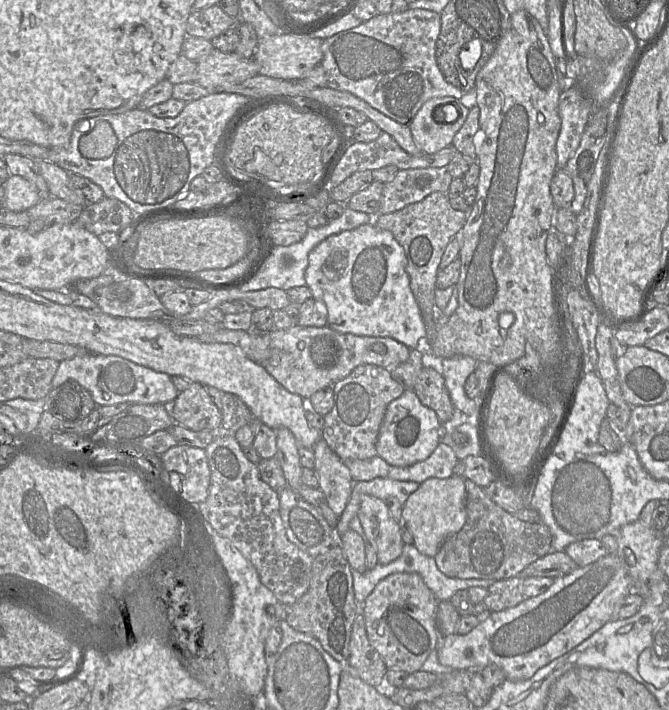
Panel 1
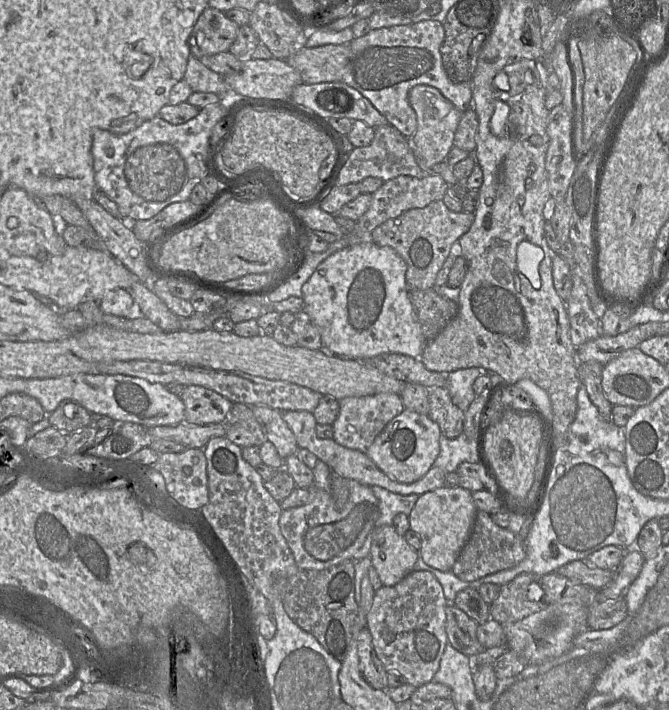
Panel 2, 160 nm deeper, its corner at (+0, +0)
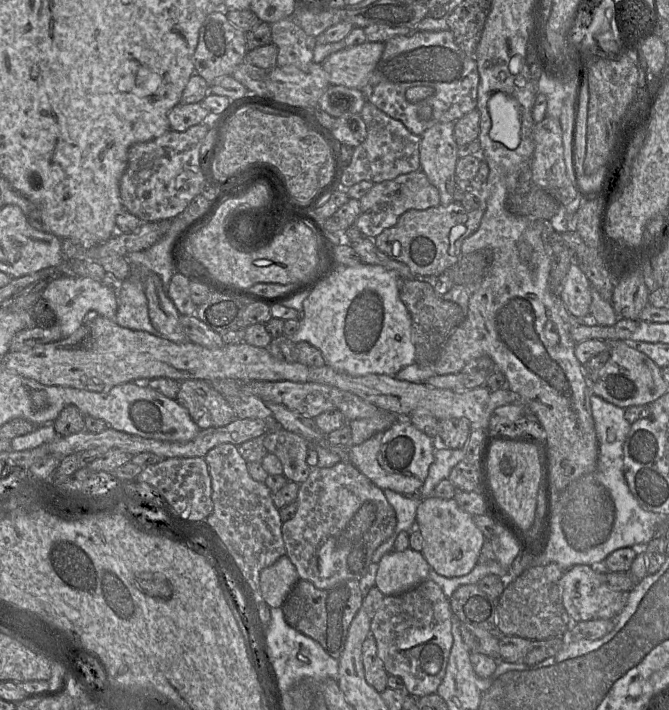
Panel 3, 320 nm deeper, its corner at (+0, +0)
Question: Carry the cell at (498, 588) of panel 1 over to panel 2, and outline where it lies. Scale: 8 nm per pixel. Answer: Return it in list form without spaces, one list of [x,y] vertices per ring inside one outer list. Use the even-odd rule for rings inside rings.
[[[521,573],[501,585],[497,598],[490,604],[491,619],[502,625],[511,624],[544,609],[548,604],[543,602],[540,577]]]

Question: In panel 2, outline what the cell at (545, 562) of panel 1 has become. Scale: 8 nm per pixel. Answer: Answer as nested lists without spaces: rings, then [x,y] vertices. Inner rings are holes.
[[[587,558],[568,562],[559,567],[556,572],[575,583],[580,583],[598,590],[609,585],[615,575],[615,571],[598,568],[588,561]]]

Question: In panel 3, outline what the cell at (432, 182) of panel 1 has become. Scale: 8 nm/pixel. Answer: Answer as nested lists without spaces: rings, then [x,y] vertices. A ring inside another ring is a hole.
[[[421,170],[401,174],[393,180],[374,183],[372,188],[359,199],[360,213],[354,226],[368,238],[375,238],[385,229],[394,226],[402,214],[408,210],[426,210],[440,205],[438,189],[430,183]]]

